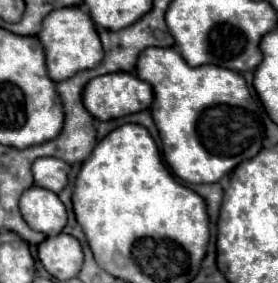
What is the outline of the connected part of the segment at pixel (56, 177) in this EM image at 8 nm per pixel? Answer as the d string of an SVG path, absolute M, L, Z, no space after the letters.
M40 157L32 165L32 173L34 173L34 183L38 187L46 187L54 193L60 193L68 183L70 165L56 157Z

